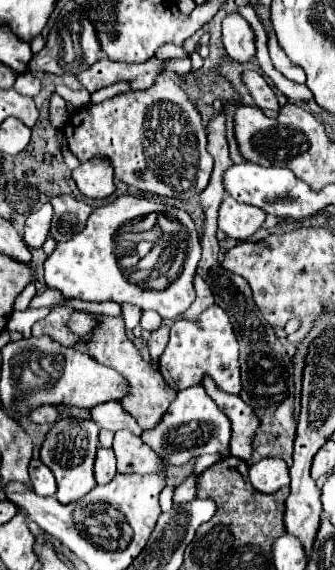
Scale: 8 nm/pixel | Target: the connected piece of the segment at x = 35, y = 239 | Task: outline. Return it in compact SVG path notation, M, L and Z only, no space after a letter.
M45 203L37 213L29 215L23 229L23 241L27 243L27 247L39 249L45 243L51 227L51 215L53 215L53 209L49 203Z

